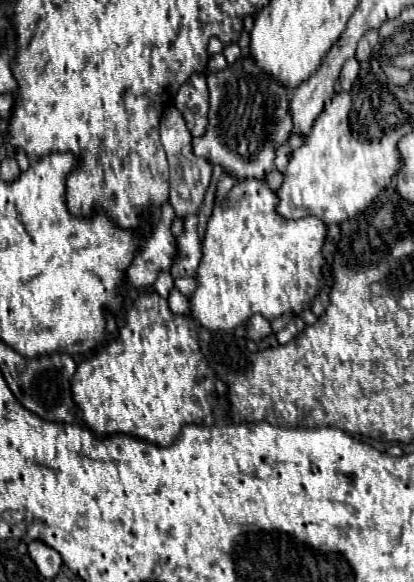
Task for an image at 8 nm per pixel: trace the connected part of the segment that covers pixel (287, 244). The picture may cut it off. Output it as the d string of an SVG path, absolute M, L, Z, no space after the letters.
M241 180L233 186L223 206L215 206L203 238L203 260L197 272L197 290L191 296L191 316L207 330L231 332L253 314L273 320L281 314L301 314L323 286L323 244L327 224L321 218L283 218L277 212L279 198L263 180Z

